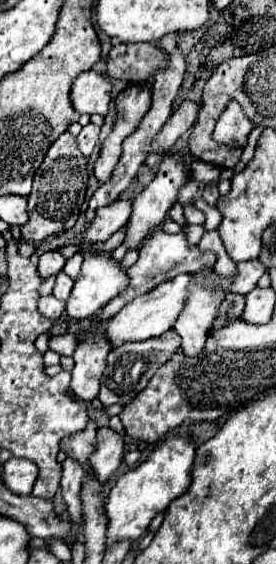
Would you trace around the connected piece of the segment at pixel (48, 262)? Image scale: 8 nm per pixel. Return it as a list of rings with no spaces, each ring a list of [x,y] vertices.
[[[49,250],[49,252],[43,252],[39,256],[39,276],[41,278],[47,278],[47,276],[53,276],[57,272],[63,270],[65,266],[65,256],[59,252],[59,250]]]

